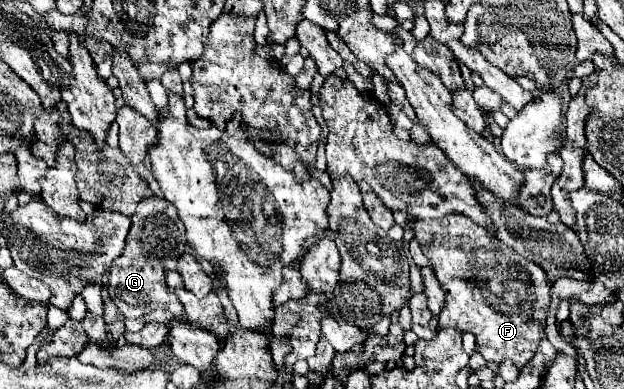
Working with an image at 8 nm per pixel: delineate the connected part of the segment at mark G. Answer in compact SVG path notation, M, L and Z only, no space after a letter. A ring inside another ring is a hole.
M150 197L138 203L136 213L132 215L132 227L126 237L124 253L112 263L110 283L108 283L110 297L124 317L140 319L158 307L168 309L176 318L182 315L184 311L182 303L166 285L166 271L176 269L176 261L178 261L176 255L184 251L184 245L186 245L184 225L178 221L176 207L172 203L160 197Z

